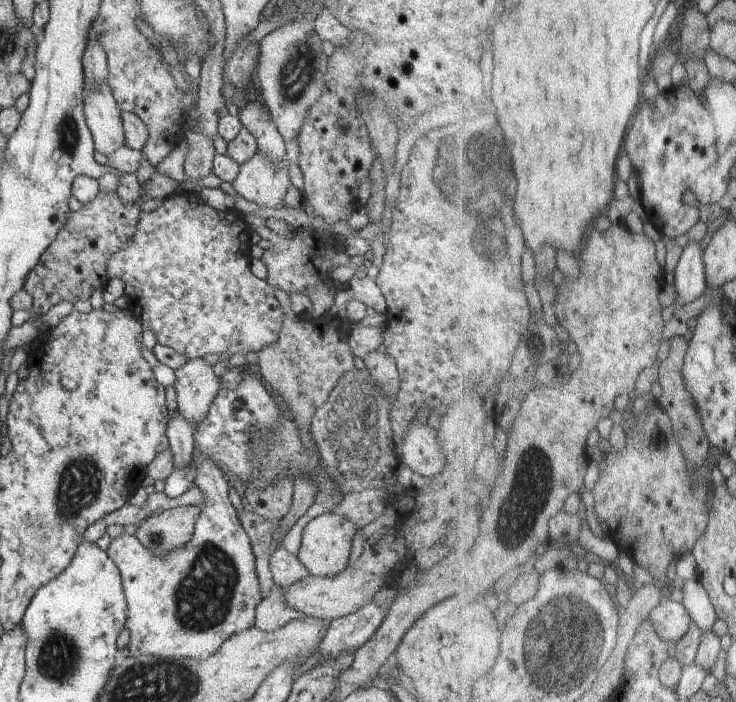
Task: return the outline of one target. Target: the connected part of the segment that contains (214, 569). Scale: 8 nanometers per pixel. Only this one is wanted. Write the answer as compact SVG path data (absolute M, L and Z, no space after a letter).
M202 455L197 456L197 471L195 475L195 486L197 486L203 494L206 496L204 505L200 506L201 513L197 518L194 532L186 544L181 547L170 549L168 552L162 551L161 553L155 553L152 549L145 547L136 538L136 535L130 535L129 533L123 533L122 535L111 540L108 549L105 550L106 554L115 562L118 567L121 583L124 589L124 596L127 602L125 627L130 632L130 643L128 645L131 652L131 656L138 655L150 655L159 659L196 659L206 660L209 656L214 656L220 647L231 636L244 632L246 629L255 626L255 612L257 606L262 600L262 591L260 584L258 583L258 576L256 575L256 558L251 547L251 541L246 534L244 527L240 524L240 519L237 515L237 510L232 506L230 499L228 498L228 489L231 485L228 484L226 478L224 478L224 472L218 467L212 459L204 457Z

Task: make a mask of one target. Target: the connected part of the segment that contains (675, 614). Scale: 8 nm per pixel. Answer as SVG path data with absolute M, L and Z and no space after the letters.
M665 598L652 611L649 621L664 640L677 642L688 634L694 618L684 602Z

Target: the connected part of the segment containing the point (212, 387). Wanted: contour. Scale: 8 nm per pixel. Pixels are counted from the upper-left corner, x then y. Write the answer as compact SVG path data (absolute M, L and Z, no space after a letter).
M190 359L178 371L174 382L177 410L194 428L205 420L216 395L220 379L204 359Z

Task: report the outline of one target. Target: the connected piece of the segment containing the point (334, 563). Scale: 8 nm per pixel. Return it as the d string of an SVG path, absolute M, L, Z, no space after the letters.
M322 513L310 519L303 528L300 551L297 557L312 576L329 577L340 574L348 565L352 540L358 528L338 513Z

